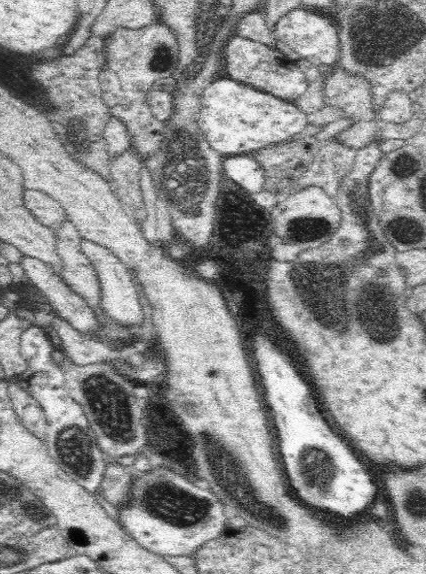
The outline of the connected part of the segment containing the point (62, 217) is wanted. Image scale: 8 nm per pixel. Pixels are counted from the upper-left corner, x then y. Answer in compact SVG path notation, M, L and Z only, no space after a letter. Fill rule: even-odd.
M25 190L24 204L35 219L45 226L57 230L66 222L66 213L62 205L43 192Z

